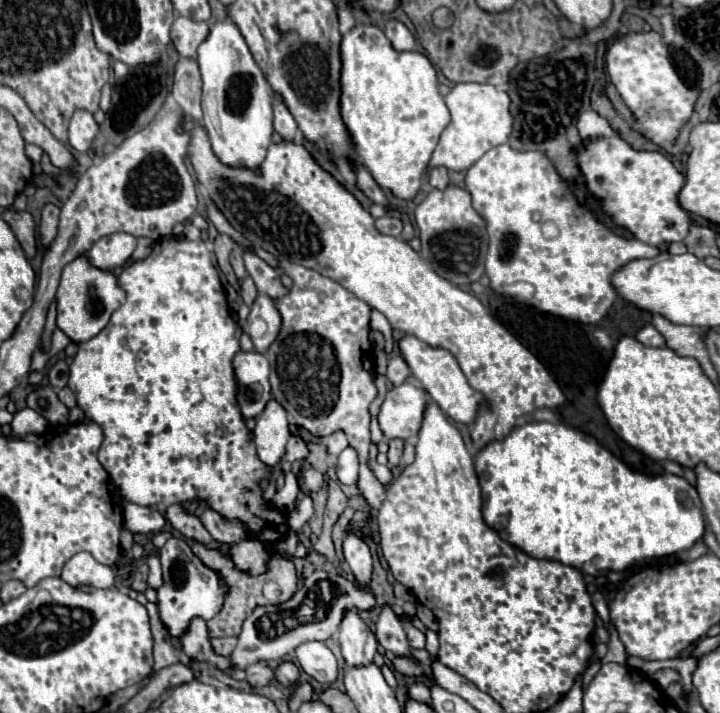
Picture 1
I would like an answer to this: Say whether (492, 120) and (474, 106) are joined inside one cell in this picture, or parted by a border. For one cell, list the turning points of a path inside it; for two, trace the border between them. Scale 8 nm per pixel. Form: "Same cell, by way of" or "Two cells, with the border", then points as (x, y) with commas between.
Same cell, by way of (484, 110)

